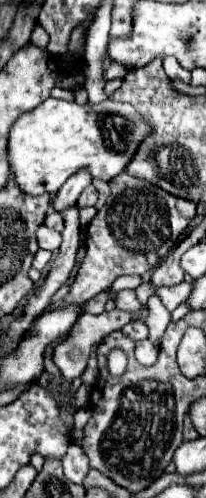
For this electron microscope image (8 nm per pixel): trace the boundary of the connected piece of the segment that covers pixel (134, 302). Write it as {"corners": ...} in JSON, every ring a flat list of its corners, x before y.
{"corners":[[123,290,123,292,119,292,115,304,117,304,117,308,121,308,121,310,133,310,133,312,141,310,141,312,143,312,141,322,145,322,145,318,147,318,147,306,143,306,143,304,137,300,137,296,135,296,133,290]]}

